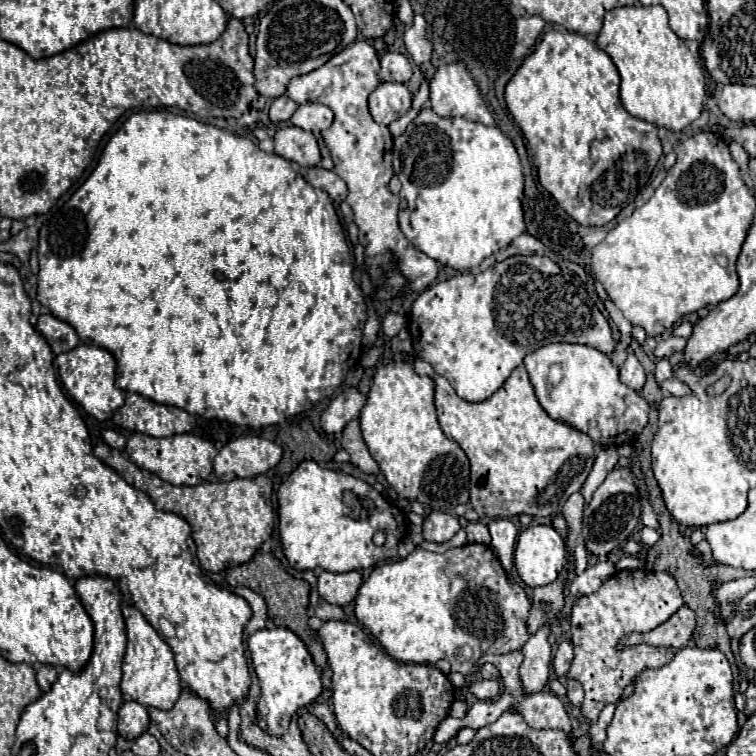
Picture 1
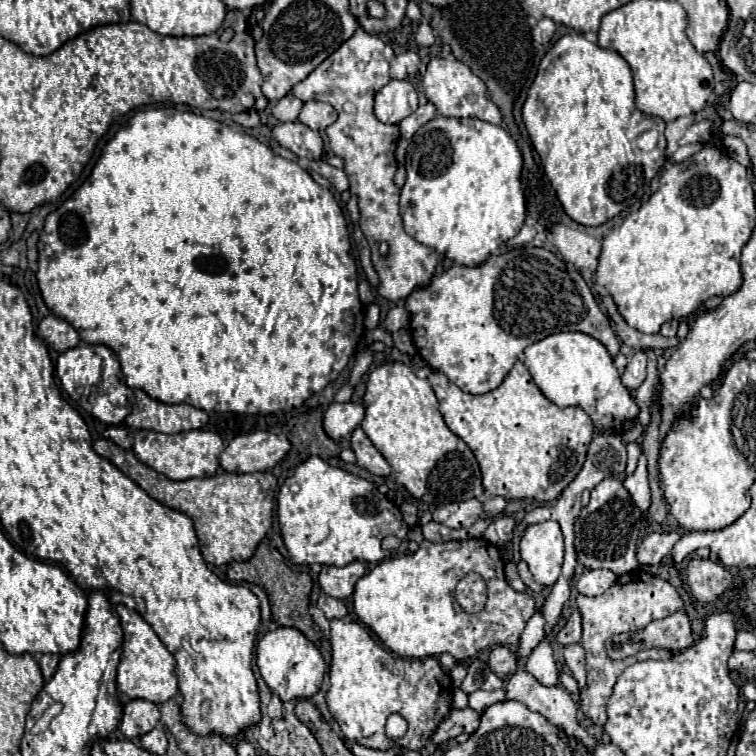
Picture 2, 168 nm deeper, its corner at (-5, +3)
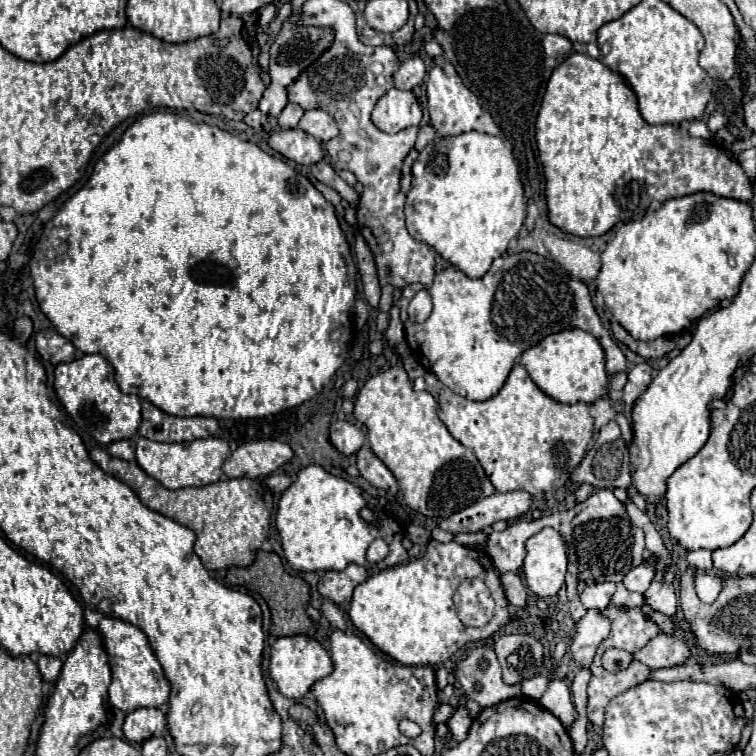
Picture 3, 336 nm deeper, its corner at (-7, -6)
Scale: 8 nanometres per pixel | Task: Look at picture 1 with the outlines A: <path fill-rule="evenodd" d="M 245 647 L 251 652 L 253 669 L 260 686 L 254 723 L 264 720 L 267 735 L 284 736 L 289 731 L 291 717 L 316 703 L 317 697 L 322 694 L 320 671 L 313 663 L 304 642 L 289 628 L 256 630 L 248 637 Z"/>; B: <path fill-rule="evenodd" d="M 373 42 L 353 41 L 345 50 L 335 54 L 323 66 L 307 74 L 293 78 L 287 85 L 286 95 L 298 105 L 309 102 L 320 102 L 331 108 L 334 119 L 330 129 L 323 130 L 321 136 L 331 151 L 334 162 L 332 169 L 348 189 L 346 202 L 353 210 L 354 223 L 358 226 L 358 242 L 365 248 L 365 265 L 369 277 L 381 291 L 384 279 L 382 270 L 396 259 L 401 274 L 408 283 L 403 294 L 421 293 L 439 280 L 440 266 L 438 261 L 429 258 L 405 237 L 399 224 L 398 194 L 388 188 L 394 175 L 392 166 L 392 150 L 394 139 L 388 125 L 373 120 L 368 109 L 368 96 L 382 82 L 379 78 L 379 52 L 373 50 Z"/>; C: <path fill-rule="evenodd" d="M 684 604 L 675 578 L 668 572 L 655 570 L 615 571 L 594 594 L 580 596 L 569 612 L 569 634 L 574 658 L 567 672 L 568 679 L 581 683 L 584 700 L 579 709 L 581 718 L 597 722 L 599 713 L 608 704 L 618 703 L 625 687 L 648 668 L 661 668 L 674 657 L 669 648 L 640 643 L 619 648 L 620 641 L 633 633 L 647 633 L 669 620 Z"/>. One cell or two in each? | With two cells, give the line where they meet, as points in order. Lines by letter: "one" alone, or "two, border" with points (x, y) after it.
A: one
B: one
C: one

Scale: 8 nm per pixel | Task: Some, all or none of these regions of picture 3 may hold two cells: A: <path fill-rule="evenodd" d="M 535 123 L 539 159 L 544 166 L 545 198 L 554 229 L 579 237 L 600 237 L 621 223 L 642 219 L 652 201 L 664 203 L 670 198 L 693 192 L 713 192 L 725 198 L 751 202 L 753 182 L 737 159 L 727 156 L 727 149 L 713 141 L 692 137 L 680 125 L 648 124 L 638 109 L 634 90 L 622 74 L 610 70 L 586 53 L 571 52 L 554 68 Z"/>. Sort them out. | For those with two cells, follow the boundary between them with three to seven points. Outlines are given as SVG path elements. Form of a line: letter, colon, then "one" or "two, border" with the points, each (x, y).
A: one

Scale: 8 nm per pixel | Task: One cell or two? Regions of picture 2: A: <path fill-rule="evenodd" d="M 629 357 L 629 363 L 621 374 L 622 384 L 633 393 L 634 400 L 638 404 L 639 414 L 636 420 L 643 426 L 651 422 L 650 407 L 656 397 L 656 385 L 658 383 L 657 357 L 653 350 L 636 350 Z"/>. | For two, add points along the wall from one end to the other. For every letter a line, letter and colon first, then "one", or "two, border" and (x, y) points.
A: two, border (645, 350), (644, 352), (647, 357), (645, 378), (633, 393)

